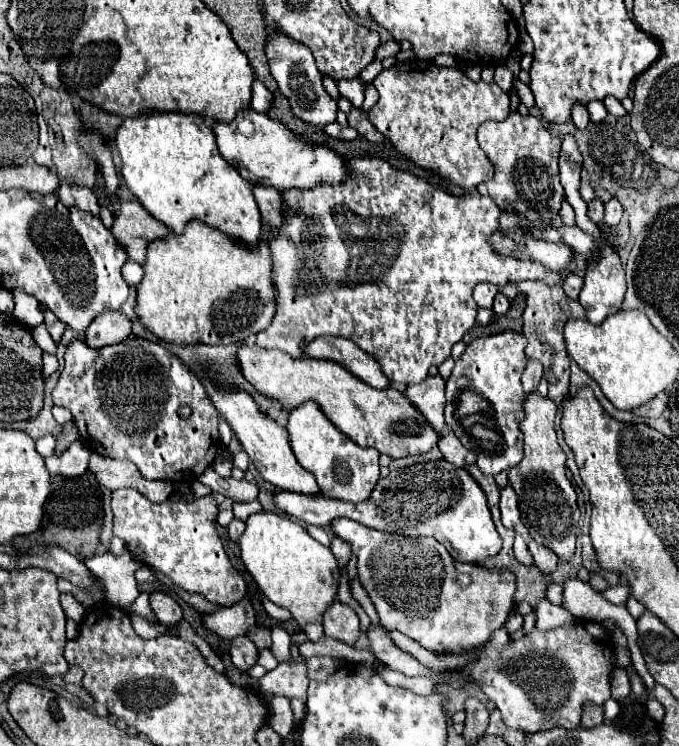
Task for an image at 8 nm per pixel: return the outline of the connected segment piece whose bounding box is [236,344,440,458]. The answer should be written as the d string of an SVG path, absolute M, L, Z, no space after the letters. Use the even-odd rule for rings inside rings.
M256 344L242 346L236 356L238 356L238 362L242 366L246 380L258 392L278 400L286 410L292 410L306 400L318 402L322 412L328 416L328 420L340 432L344 432L350 440L354 440L358 446L372 446L378 452L388 454L390 458L404 458L404 456L410 456L410 454L424 454L434 444L438 444L438 440L440 440L440 434L424 420L422 412L402 392L398 392L394 386L388 386L388 388L382 388L382 390L372 388L372 386L364 384L362 380L358 380L356 376L352 376L352 372L348 372L342 364L336 364L332 360L316 360L316 358L308 358L308 356L290 358L286 352L264 350L264 348L258 348Z

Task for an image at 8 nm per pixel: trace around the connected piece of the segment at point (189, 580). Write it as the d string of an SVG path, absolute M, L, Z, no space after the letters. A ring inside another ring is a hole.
M120 488L112 492L112 512L114 536L122 538L140 562L162 572L176 586L186 592L198 592L208 602L220 606L232 606L246 596L246 582L230 564L214 528L218 506L213 497L204 496L192 502L166 500L154 504L134 488Z

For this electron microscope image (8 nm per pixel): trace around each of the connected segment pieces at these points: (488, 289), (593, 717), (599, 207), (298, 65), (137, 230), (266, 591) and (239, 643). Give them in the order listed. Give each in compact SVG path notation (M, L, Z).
M488 282L476 284L476 288L474 288L474 300L476 300L476 304L480 308L492 308L496 292L498 292L498 288L494 284L488 284Z
M586 704L584 708L584 714L582 714L582 726L584 728L594 728L598 724L604 722L604 716L602 716L602 706L594 706L594 704Z
M594 198L592 204L588 204L588 216L596 224L600 224L604 220L604 204L600 198Z
M280 28L270 30L268 38L266 38L266 58L270 64L270 72L278 84L278 90L290 100L292 112L314 126L324 128L326 124L336 120L336 100L324 90L322 86L322 74L316 68L316 62L312 60L312 52L308 52L308 48L304 48L304 44L290 40L290 36L284 36L284 32L280 32Z
M136 198L124 200L114 212L112 234L128 248L130 258L138 264L144 264L148 244L156 238L164 238L168 232L170 228L142 208Z
M258 512L246 520L246 532L240 538L242 562L252 574L260 592L274 604L290 610L306 636L316 642L324 636L322 614L336 600L338 562L330 548L316 542L296 520L286 514Z
M236 636L230 642L230 650L228 652L230 652L232 664L244 674L258 662L258 648L248 636Z

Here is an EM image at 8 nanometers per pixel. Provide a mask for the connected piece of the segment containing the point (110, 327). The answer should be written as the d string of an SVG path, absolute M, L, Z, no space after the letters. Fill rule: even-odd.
M116 310L116 312L102 312L86 330L86 342L92 348L102 348L108 344L118 344L132 334L132 320Z

